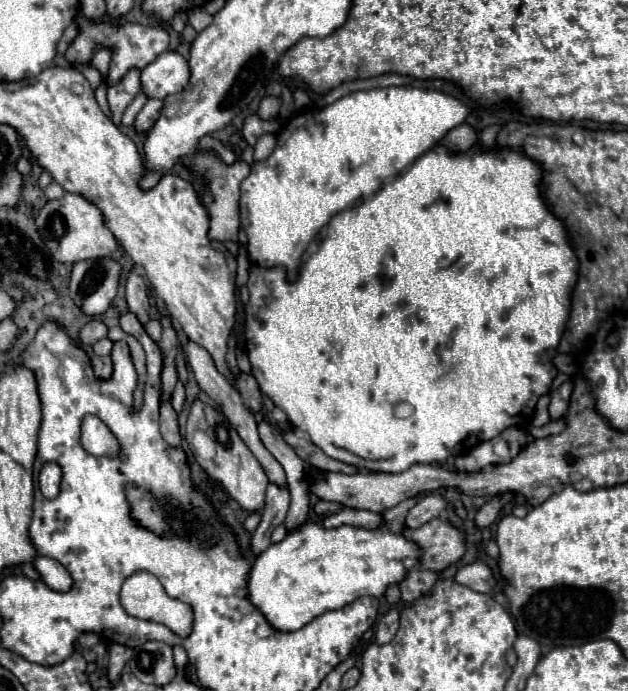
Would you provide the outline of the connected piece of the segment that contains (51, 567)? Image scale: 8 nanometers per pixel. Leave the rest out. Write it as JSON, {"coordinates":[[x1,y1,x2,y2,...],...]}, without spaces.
{"coordinates":[[37,557,33,565,53,591,69,591,73,587,73,577,59,561,51,557]]}

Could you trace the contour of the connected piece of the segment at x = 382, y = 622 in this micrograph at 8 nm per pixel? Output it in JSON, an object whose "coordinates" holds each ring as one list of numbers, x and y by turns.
{"coordinates":[[391,607,389,611,379,617,375,625,375,643,383,645,389,643,395,637,395,631,399,629,400,613,396,607]]}

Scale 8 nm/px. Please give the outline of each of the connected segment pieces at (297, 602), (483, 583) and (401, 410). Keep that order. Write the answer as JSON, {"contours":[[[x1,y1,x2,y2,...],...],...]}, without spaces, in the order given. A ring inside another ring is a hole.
{"contours":[[[411,497,385,511,385,525,379,531,359,527,325,529,317,523,305,523,257,557,247,581,249,601,273,629,289,633,363,595,381,597,387,585,397,585,419,563,419,547,401,535,403,521,417,501,417,497]],[[477,561,477,563,469,563,469,565,461,567,455,573,455,581,465,587,471,587,473,591,489,593,495,583,495,577,493,577,493,571,485,563]],[[437,145,371,199,335,215,319,251,301,267,295,283,287,283,281,267,253,267,249,273,249,303,245,305,245,339,259,389,275,403,275,407,285,411,287,419,297,429,309,433,311,441,321,451,359,469,367,467,363,459,395,459,395,465,399,459,399,465,407,467,413,463,441,463,447,457,463,455,463,451,481,441,493,439,511,425,523,425,527,413,535,411,537,399,549,391,557,373,551,357,557,351,557,343,565,329,571,307,571,289,577,281,577,257,567,245,563,223,555,219,539,199,537,181,539,163,531,163,531,159,515,155,515,151,481,153,473,147,467,153,453,155,443,145],[433,165,439,165,439,169,433,171]]]}

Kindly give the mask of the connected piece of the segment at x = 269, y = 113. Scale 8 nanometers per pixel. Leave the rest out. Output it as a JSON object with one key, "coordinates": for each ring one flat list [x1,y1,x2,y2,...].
{"coordinates":[[265,97,259,105,259,119,263,121,273,121,277,117,277,111,279,111,279,99,277,97]]}

